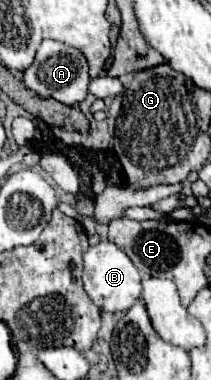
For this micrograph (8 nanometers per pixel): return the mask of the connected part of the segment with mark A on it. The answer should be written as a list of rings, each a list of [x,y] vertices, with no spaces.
[[[45,39],[37,49],[33,65],[21,73],[21,81],[31,91],[37,91],[41,99],[57,99],[59,103],[65,103],[67,107],[77,107],[81,101],[85,101],[89,93],[89,83],[91,83],[89,63],[85,55],[81,55],[81,51],[77,51],[75,47],[57,43],[53,39]]]

